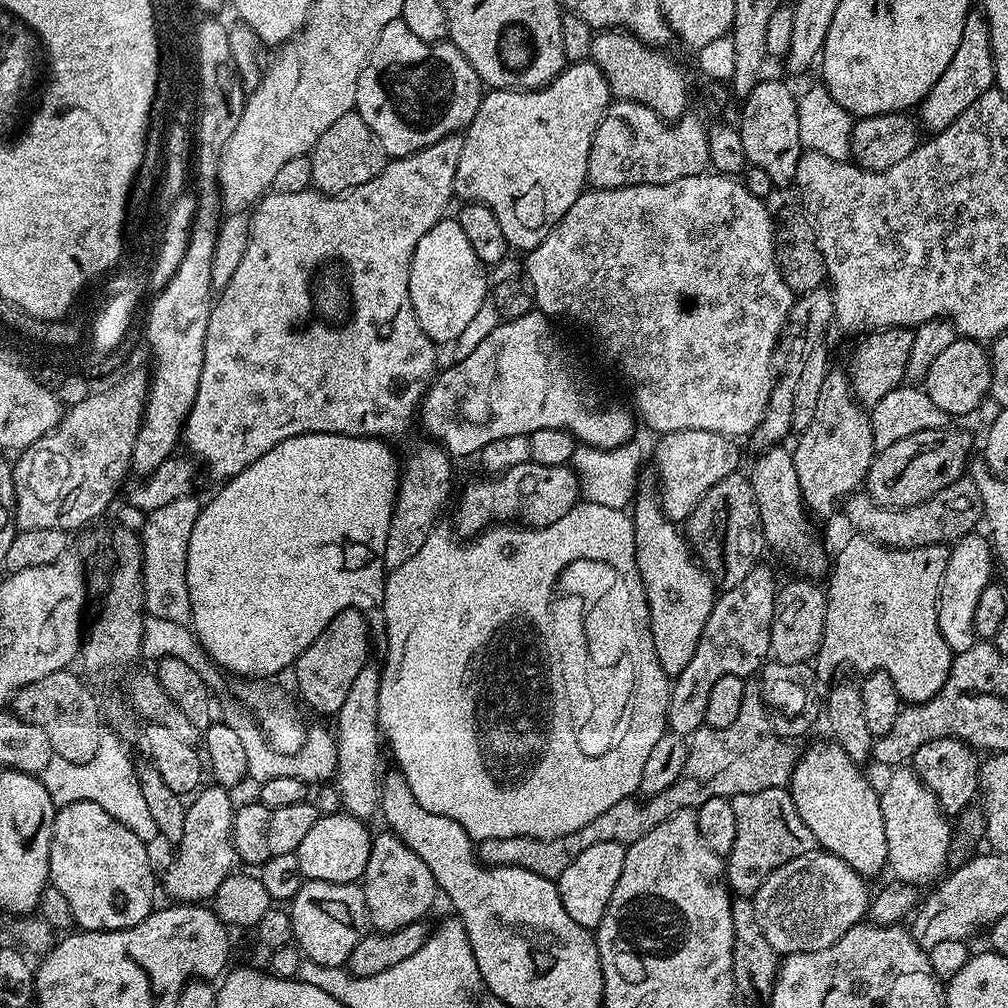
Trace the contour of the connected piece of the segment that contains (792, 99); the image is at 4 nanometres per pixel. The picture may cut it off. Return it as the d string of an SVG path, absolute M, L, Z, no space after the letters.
M763 79L750 91L742 102L744 108L740 112L740 137L742 150L746 150L746 158L753 168L766 170L770 174L770 182L777 189L793 183L798 170L802 145L798 134L798 96L792 93L780 80Z

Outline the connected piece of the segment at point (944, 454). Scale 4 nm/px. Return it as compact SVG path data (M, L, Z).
M952 427L919 431L879 449L864 483L871 499L884 508L909 508L920 505L954 481L963 479L973 455L972 436Z

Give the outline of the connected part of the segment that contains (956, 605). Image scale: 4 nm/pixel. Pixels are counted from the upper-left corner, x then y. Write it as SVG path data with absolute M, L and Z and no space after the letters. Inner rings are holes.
M979 531L969 532L967 536L951 545L946 574L940 587L938 630L942 630L942 638L946 638L946 646L950 646L954 654L970 650L970 646L978 643L974 630L974 609L978 606L978 598L982 598L982 590L986 590L986 586L994 580L994 549L989 537L980 535Z

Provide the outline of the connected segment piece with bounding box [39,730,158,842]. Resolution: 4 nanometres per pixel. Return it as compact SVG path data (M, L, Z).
M108 730L101 735L98 742L98 754L90 758L90 762L75 764L66 762L66 758L53 754L50 762L46 762L46 770L39 773L40 780L46 786L46 794L50 794L50 802L56 804L57 809L70 806L70 802L94 802L102 806L106 814L110 814L126 830L138 834L138 838L145 842L157 839L158 833L154 826L154 817L146 806L146 798L142 798L142 786L138 786L136 764L128 760L112 760L112 756L120 756L126 748L125 741Z

